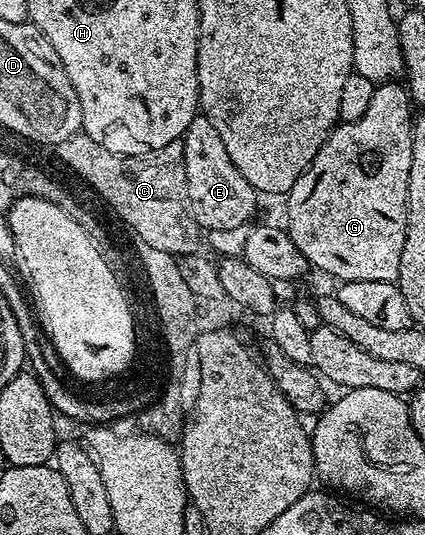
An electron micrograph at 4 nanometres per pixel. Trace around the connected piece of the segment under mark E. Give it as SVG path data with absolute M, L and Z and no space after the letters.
M198 112L187 124L182 142L183 168L186 169L186 200L195 222L202 231L237 230L244 222L254 221L259 191L235 168L227 147L223 144L215 124Z

